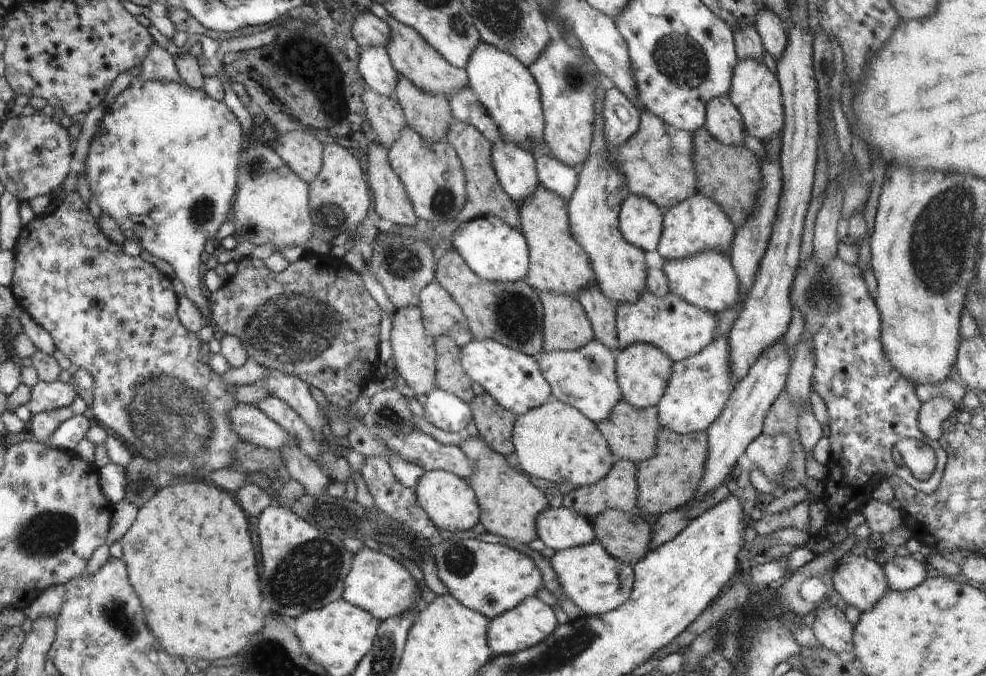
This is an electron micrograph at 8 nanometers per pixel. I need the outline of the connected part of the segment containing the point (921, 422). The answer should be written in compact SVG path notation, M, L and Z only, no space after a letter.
M936 396L932 400L921 403L918 416L918 426L929 439L937 441L943 433L942 424L952 412L959 409L954 402L944 396Z

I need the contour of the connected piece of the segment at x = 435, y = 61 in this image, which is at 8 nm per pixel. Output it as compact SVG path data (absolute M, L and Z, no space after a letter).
M388 16L386 23L390 27L390 42L386 44L385 49L399 76L408 78L408 81L412 82L418 90L422 90L426 94L432 96L442 94L448 99L450 96L454 96L458 90L462 90L464 86L469 86L465 69L456 68L450 62L446 62L416 30L398 22L392 16Z

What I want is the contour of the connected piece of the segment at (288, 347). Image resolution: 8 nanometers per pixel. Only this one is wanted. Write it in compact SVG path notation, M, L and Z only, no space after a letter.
M308 251L296 262L290 263L286 270L275 273L266 268L263 260L242 258L237 261L237 272L231 276L218 290L211 292L209 297L211 312L211 321L214 329L220 329L226 335L234 335L244 346L248 359L264 366L265 368L276 369L279 372L292 374L303 380L309 386L316 386L322 390L327 400L337 408L349 408L358 403L358 396L370 382L375 380L375 373L380 362L379 359L379 334L380 334L380 316L381 308L367 288L364 286L362 277L354 271L343 259L337 259L331 254L317 255Z

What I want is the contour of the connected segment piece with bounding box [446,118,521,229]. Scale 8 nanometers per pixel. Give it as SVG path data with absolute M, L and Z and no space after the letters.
M456 118L450 120L448 132L446 132L447 142L456 150L456 154L462 163L466 177L466 202L460 210L458 220L461 222L473 221L480 216L496 216L502 222L506 222L512 228L520 228L519 204L514 202L502 188L496 171L492 164L492 148L494 146L488 139L484 138L476 127L460 122Z

